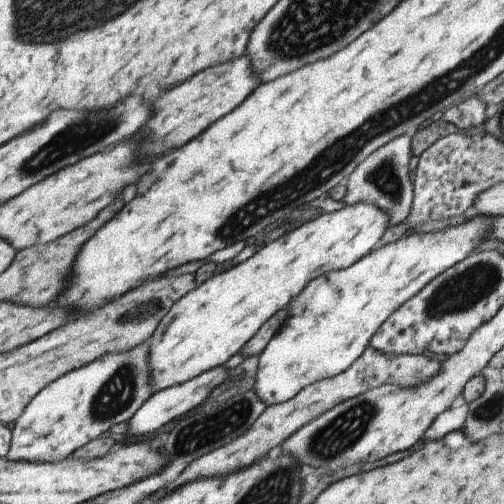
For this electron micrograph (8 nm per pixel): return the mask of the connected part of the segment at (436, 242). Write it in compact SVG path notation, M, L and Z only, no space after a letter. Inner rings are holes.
M471 213L471 217L467 217L466 222L458 226L450 226L444 232L438 230L432 234L410 233L396 242L374 249L349 268L332 270L327 275L322 274L310 280L304 286L304 290L290 300L287 305L286 320L282 322L282 326L276 330L276 334L260 354L256 382L254 382L254 390L258 398L267 406L281 404L291 400L302 388L348 370L356 360L360 359L380 326L404 302L414 298L428 282L432 282L436 276L440 276L442 272L448 271L464 258L468 258L476 248L480 248L489 240L492 218L494 216Z

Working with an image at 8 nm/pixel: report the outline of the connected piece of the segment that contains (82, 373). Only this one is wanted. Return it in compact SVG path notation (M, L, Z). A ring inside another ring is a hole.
M145 341L131 351L101 356L90 364L74 369L47 384L28 403L25 411L16 420L14 430L11 431L10 449L5 458L51 464L62 462L62 460L69 458L72 452L99 438L101 434L113 426L131 420L134 413L156 392L149 379L148 351L149 343Z

